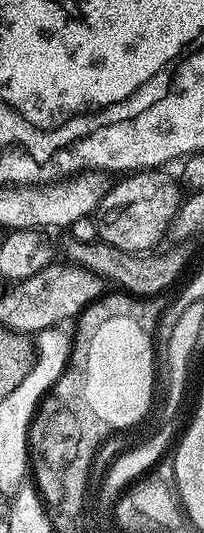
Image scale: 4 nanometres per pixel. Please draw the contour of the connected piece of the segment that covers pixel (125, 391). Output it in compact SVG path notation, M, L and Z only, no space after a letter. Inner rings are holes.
M113 292L117 294L106 293L104 296L97 298L96 301L90 303L81 311L75 319L77 331L72 331L72 346L70 348L69 362L65 366L64 372L59 376L57 382L49 392L41 399L40 405L36 409L33 420L29 425L28 434L28 465L31 467L31 478L33 476L35 489L38 494L49 494L48 502L57 502L57 506L61 506L61 510L77 510L77 506L81 501L81 489L87 480L87 470L85 465L91 464L92 458L95 457L102 449L101 441L108 434L113 434L116 430L125 430L128 426L133 426L136 422L144 420L145 416L150 413L150 406L155 402L153 394L154 380L150 377L150 359L155 355L153 348L153 333L157 330L157 321L161 318L161 301L160 297L139 298L132 294L124 292Z

